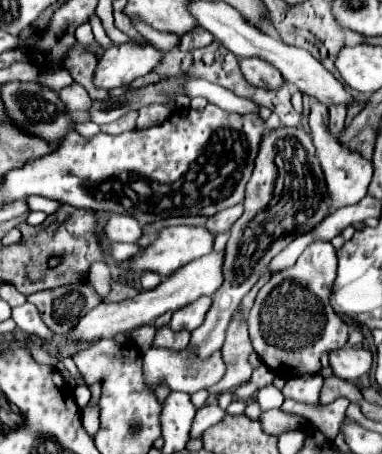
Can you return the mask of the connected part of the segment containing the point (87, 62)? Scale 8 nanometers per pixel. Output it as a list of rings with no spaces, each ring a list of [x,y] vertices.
[[[75,43],[75,47],[65,59],[65,67],[71,69],[75,83],[83,85],[91,95],[91,99],[105,99],[107,91],[101,87],[95,87],[91,81],[95,75],[95,61],[97,61],[97,55],[91,49],[85,49],[81,43]]]

